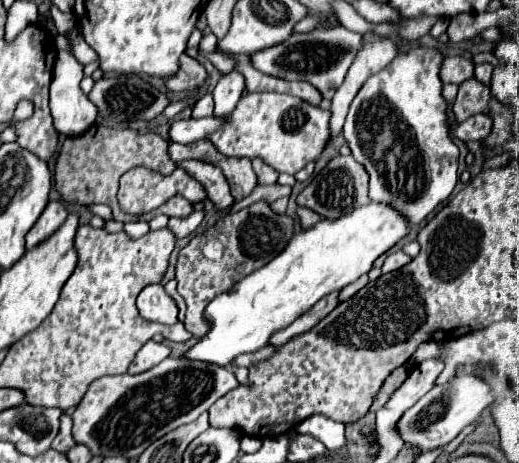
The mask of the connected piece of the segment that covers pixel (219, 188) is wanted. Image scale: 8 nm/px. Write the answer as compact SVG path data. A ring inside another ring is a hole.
M181 160L177 166L205 186L209 200L213 200L219 210L233 204L231 192L227 188L227 178L223 176L223 172L219 172L219 168L215 168L213 164L203 164L199 160Z

